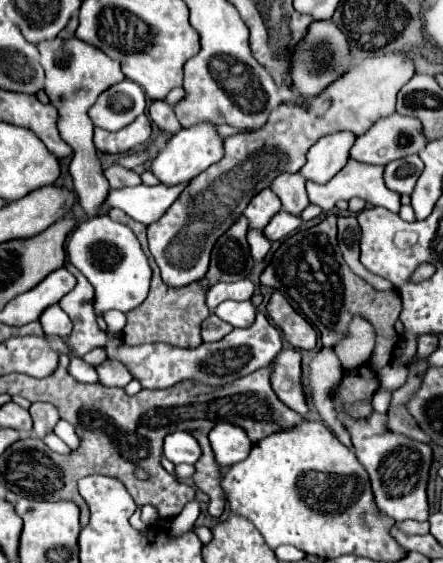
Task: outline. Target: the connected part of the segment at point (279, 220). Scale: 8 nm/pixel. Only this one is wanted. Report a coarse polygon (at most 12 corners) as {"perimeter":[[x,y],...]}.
{"perimeter":[[287,212],[275,214],[263,228],[267,240],[275,242],[299,228],[301,218]]}

